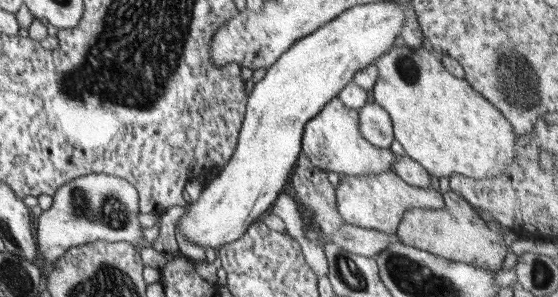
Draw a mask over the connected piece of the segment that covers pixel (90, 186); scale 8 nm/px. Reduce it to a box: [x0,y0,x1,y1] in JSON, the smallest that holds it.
[35,174,143,267]

